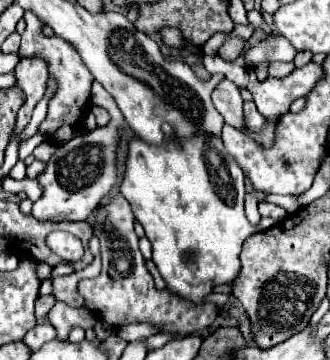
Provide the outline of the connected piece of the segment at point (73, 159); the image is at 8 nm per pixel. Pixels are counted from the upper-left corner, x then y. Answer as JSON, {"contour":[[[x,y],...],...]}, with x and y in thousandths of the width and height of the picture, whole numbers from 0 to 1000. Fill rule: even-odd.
{"contour":[[[282,228],[276,278],[288,294],[318,300],[336,322],[324,350],[288,356],[276,367],[258,367],[233,383],[215,383],[191,406],[173,411],[173,422],[142,450],[136,472],[112,483],[118,517],[130,517],[124,550],[100,567],[100,600],[112,611],[264,611],[282,583],[300,572],[318,539],[355,511],[355,406],[373,367],[373,317],[361,311],[348,278],[318,256],[318,244],[300,228]]]}

